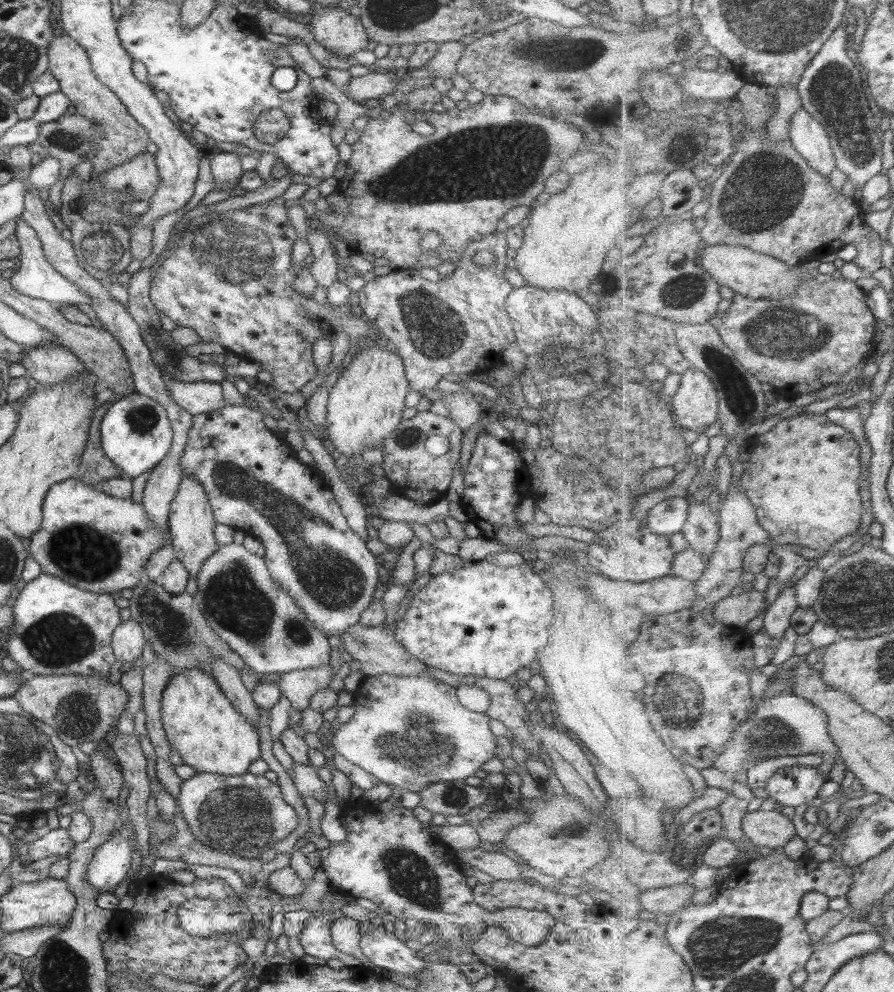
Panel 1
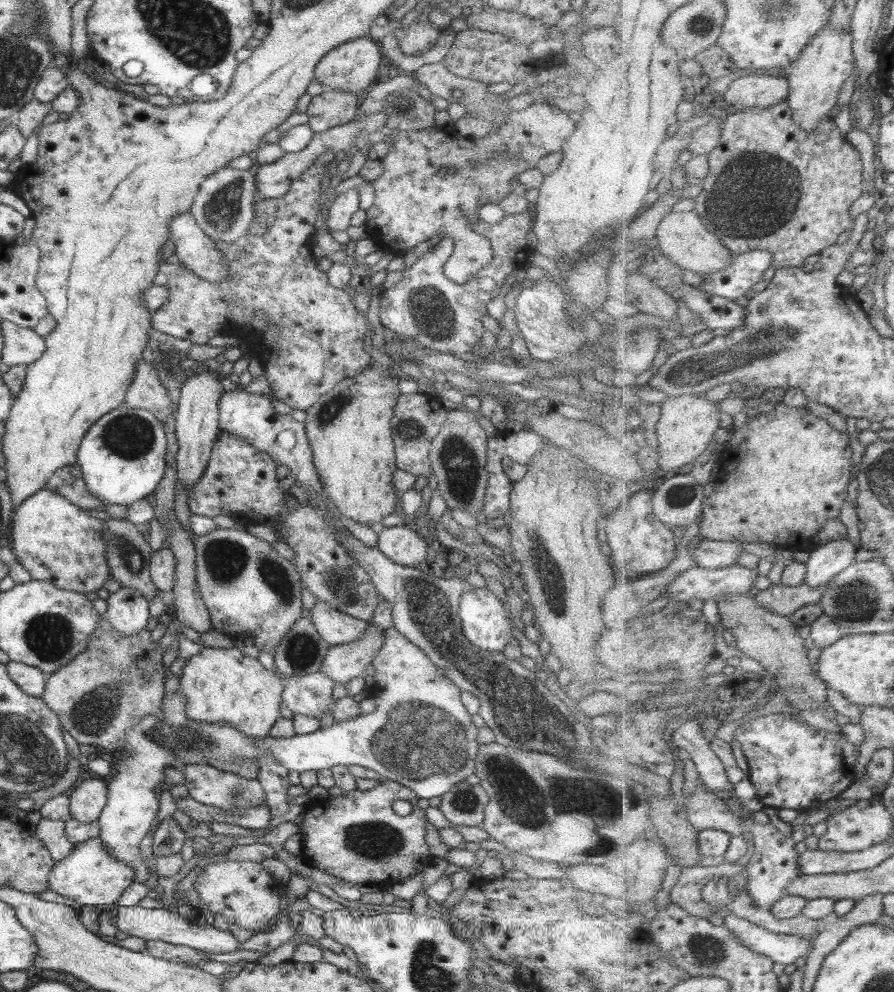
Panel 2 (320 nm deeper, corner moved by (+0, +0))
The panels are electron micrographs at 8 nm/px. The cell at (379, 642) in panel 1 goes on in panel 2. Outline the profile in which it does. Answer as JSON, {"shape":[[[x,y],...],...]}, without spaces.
{"shape":[[[316,600],[309,611],[309,618],[315,630],[329,646],[353,642],[362,637],[366,628],[370,626],[368,622],[339,612],[319,600]]]}

